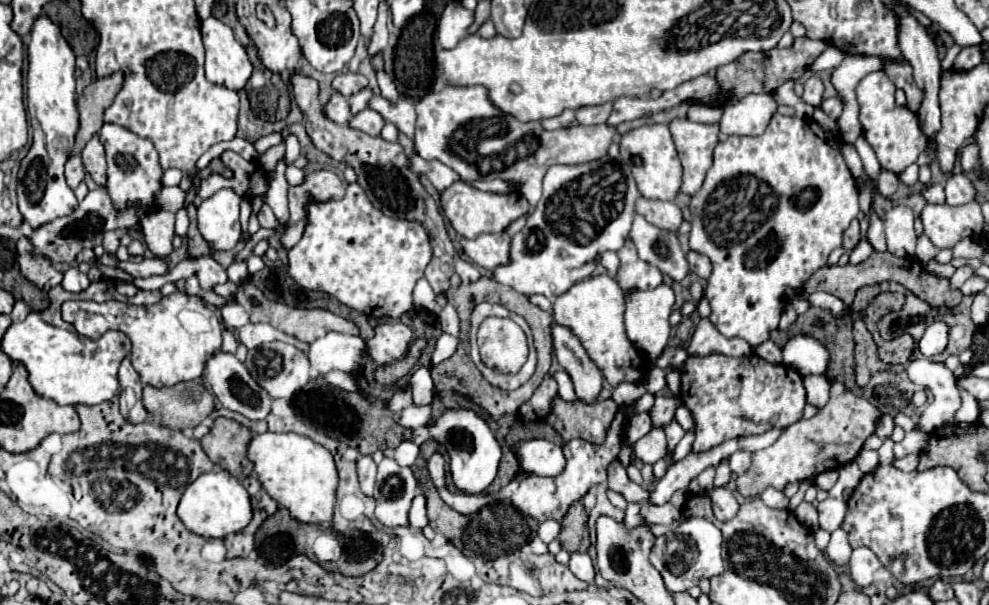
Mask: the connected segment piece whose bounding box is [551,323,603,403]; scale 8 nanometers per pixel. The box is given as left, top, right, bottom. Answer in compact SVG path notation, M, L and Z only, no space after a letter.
M553 323L553 347L559 365L571 375L577 399L583 403L593 403L603 387L603 375L599 367L583 351L579 339L567 331L567 327Z

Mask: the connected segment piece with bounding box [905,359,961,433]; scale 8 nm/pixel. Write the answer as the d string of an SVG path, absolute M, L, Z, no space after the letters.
M931 359L911 361L905 371L913 383L929 389L935 395L933 403L923 409L919 425L927 433L933 433L945 425L951 425L957 409L961 407L959 389L955 385L957 379L953 377L953 373L943 363L937 363Z

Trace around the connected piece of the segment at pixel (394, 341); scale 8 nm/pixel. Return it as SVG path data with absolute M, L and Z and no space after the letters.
M385 323L375 327L375 335L365 341L367 353L377 365L389 365L405 357L411 343L411 329L403 323Z

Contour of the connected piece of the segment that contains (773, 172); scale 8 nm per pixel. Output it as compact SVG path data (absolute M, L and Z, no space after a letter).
M775 113L763 135L759 135L759 137L731 135L731 137L727 137L727 141L717 143L715 153L713 153L713 165L707 171L705 183L691 197L691 233L689 233L689 247L693 251L697 251L697 253L707 255L711 259L711 265L713 265L713 271L711 271L711 275L707 279L707 289L705 289L705 297L709 299L709 305L711 305L711 315L709 315L711 323L725 337L735 337L737 335L737 337L745 339L751 345L753 353L755 353L757 347L769 339L769 333L773 329L777 329L779 317L781 317L783 309L787 307L787 303L801 291L803 283L819 267L823 267L827 263L829 253L835 247L841 245L843 231L857 217L857 213L859 213L859 189L857 189L857 183L855 183L855 179L853 179L851 171L847 169L845 159L841 155L841 139L839 139L839 135L835 135L835 133L823 129L821 125L817 125L817 121L813 121L813 119L805 121L805 119L799 119L799 117L785 117L785 115Z

